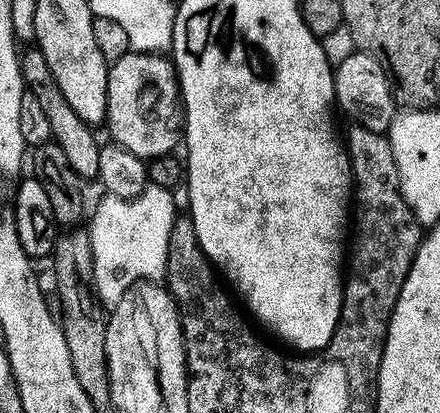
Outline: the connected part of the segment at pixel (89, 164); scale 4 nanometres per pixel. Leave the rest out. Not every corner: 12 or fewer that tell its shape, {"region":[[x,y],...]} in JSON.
{"region":[[19,54],[25,90],[42,106],[51,140],[82,179],[102,145],[66,103],[46,55]]}

